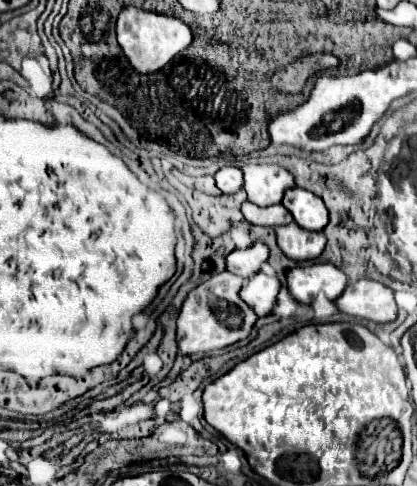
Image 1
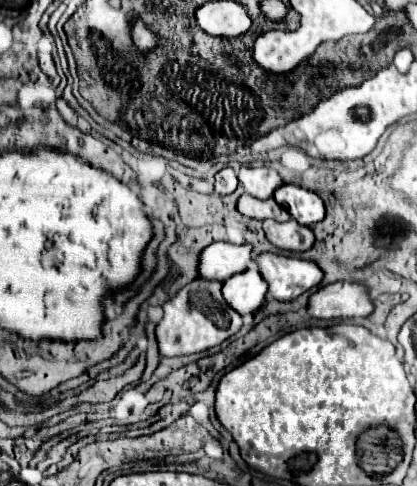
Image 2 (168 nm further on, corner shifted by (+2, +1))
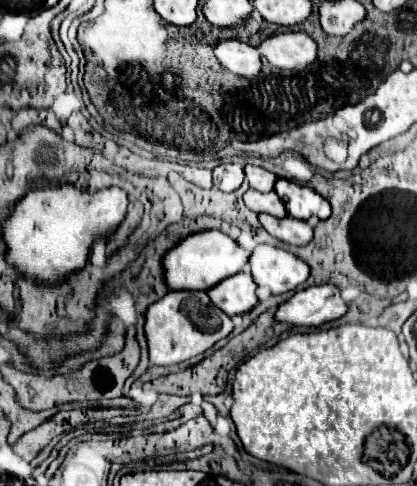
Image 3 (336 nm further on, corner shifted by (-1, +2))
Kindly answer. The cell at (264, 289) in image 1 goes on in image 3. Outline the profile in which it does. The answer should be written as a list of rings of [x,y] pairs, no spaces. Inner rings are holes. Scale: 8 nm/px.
[[[243,270],[235,276],[221,280],[217,286],[209,288],[207,294],[219,310],[223,310],[227,316],[235,316],[255,308],[257,304],[255,290],[257,286],[253,284],[253,276],[249,276],[249,272]]]

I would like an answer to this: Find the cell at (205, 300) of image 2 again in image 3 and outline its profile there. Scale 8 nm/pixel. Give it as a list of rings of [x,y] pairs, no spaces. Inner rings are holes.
[[[167,292],[161,300],[153,302],[145,314],[145,338],[149,344],[149,362],[153,366],[179,364],[183,360],[203,354],[215,342],[219,342],[221,338],[227,338],[231,330],[233,330],[233,324],[229,320],[229,316],[225,316],[225,312],[221,312],[217,306],[213,306],[205,292]]]

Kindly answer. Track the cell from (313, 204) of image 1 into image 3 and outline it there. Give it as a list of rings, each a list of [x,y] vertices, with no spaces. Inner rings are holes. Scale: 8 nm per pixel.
[[[277,178],[275,192],[285,204],[289,216],[299,220],[327,220],[331,216],[329,202],[309,186],[299,186],[287,178]]]

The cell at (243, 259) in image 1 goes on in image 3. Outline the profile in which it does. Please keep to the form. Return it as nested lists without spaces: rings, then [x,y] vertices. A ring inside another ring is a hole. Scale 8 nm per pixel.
[[[201,230],[185,236],[161,260],[163,278],[169,290],[209,290],[227,276],[233,276],[245,268],[249,252],[243,250],[221,230]]]

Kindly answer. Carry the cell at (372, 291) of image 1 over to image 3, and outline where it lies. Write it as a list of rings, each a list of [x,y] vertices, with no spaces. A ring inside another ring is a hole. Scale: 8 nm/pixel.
[[[323,284],[299,290],[293,298],[275,310],[275,320],[299,326],[321,326],[347,312],[347,304],[339,296],[339,288]]]

